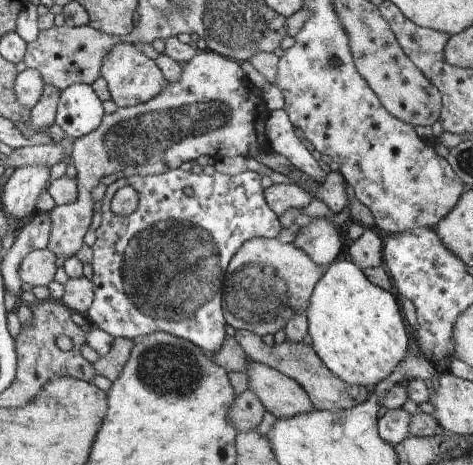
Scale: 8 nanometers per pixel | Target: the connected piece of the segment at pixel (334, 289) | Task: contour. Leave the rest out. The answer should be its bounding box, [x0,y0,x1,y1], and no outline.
[307,260,408,387]

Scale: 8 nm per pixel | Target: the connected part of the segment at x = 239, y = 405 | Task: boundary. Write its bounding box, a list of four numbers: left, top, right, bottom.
[227,390,267,432]

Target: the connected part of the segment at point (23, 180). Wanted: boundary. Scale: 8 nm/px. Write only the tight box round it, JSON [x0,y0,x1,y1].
[1,165,51,223]

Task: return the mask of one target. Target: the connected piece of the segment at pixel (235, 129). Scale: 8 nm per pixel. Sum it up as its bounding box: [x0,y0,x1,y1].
[48,49,269,258]

